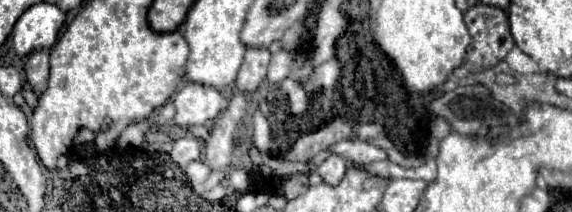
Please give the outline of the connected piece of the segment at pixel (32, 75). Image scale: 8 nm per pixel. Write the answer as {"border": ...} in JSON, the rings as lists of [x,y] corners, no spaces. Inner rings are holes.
{"border":[[[40,49],[40,51],[30,53],[30,57],[26,61],[26,67],[24,67],[26,81],[34,87],[34,91],[22,91],[22,93],[24,93],[24,99],[28,101],[30,107],[36,105],[38,95],[46,89],[46,83],[48,83],[48,55],[50,55],[48,49]]]}

